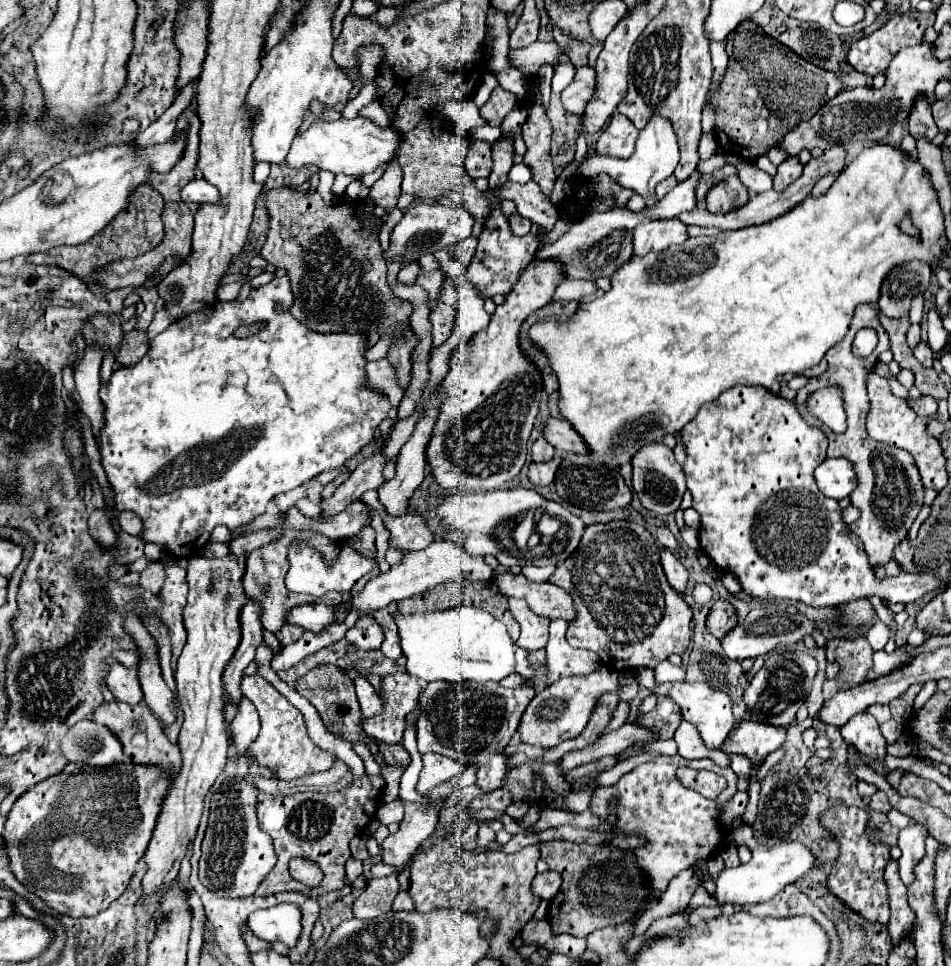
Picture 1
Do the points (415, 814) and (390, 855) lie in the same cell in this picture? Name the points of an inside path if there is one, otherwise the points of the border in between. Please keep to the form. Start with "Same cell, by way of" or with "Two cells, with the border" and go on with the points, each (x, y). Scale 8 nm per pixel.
Same cell, by way of (393, 860)

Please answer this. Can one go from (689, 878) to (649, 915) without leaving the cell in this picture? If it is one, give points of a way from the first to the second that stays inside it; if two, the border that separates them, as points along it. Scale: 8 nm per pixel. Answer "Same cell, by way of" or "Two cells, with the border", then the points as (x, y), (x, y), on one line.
Same cell, by way of (670, 899)

